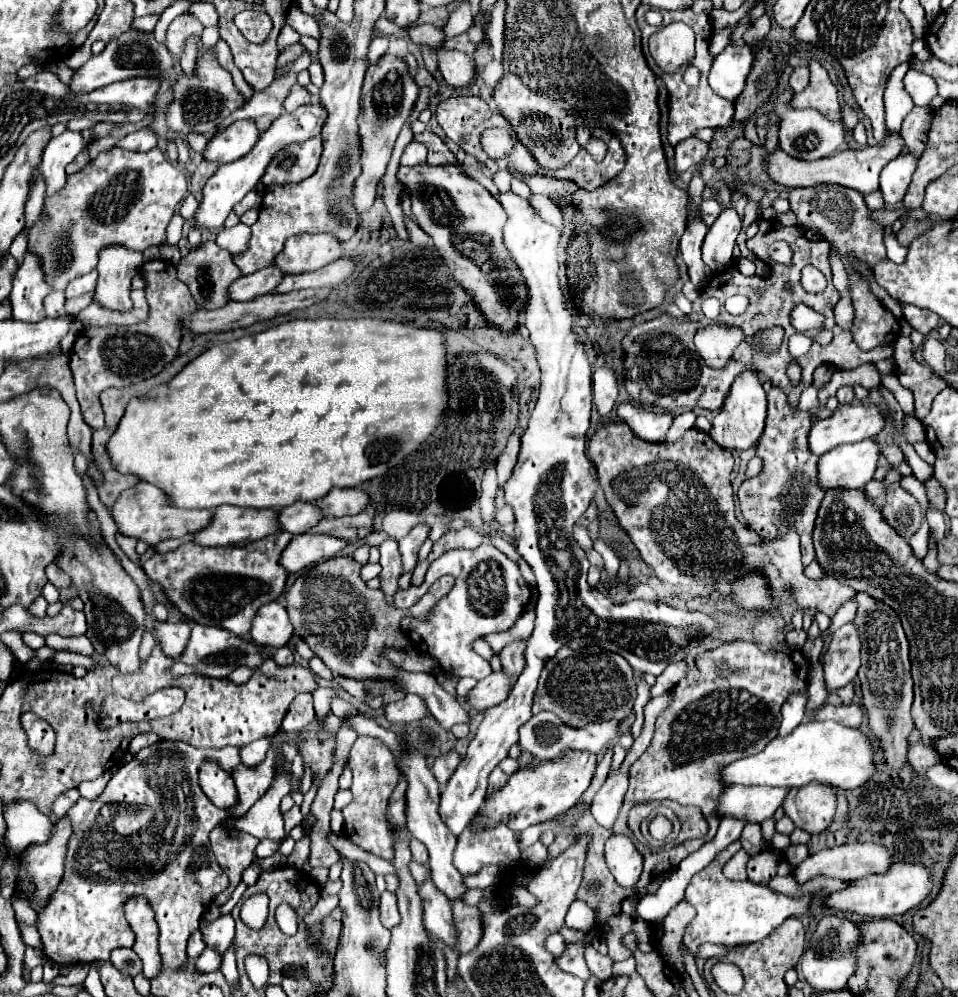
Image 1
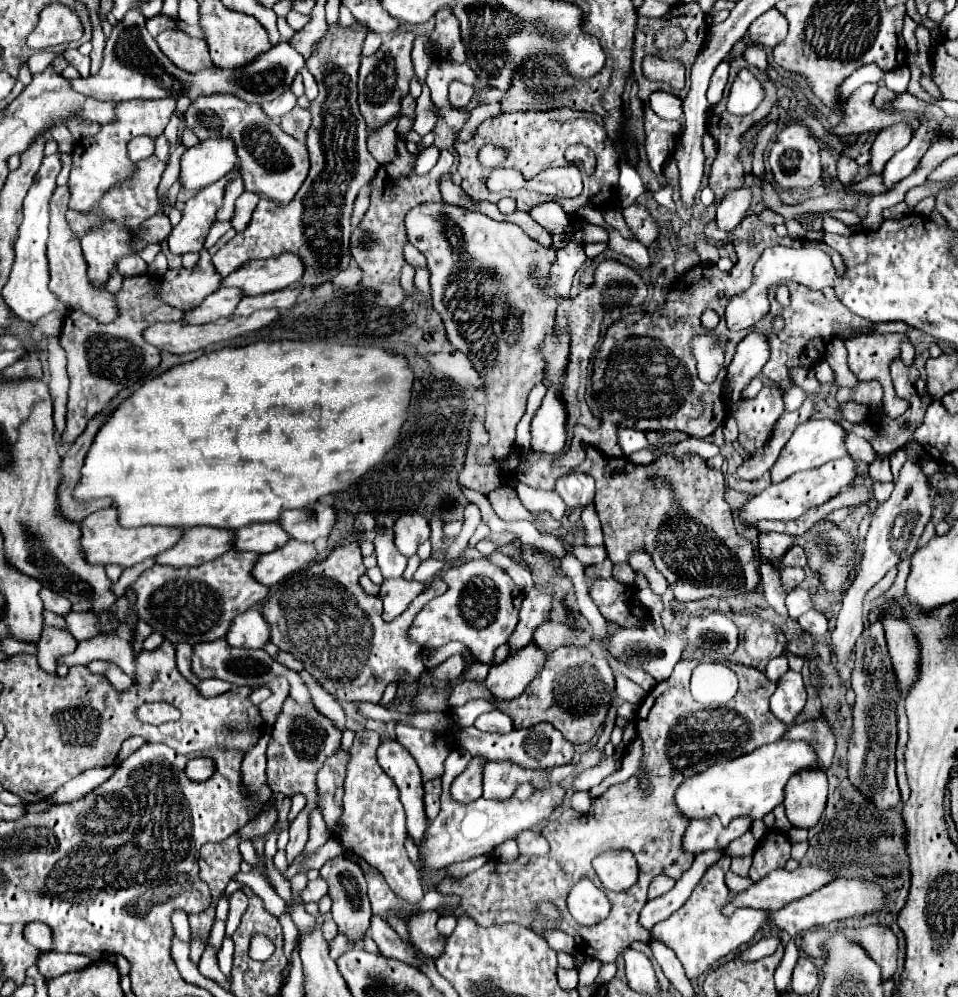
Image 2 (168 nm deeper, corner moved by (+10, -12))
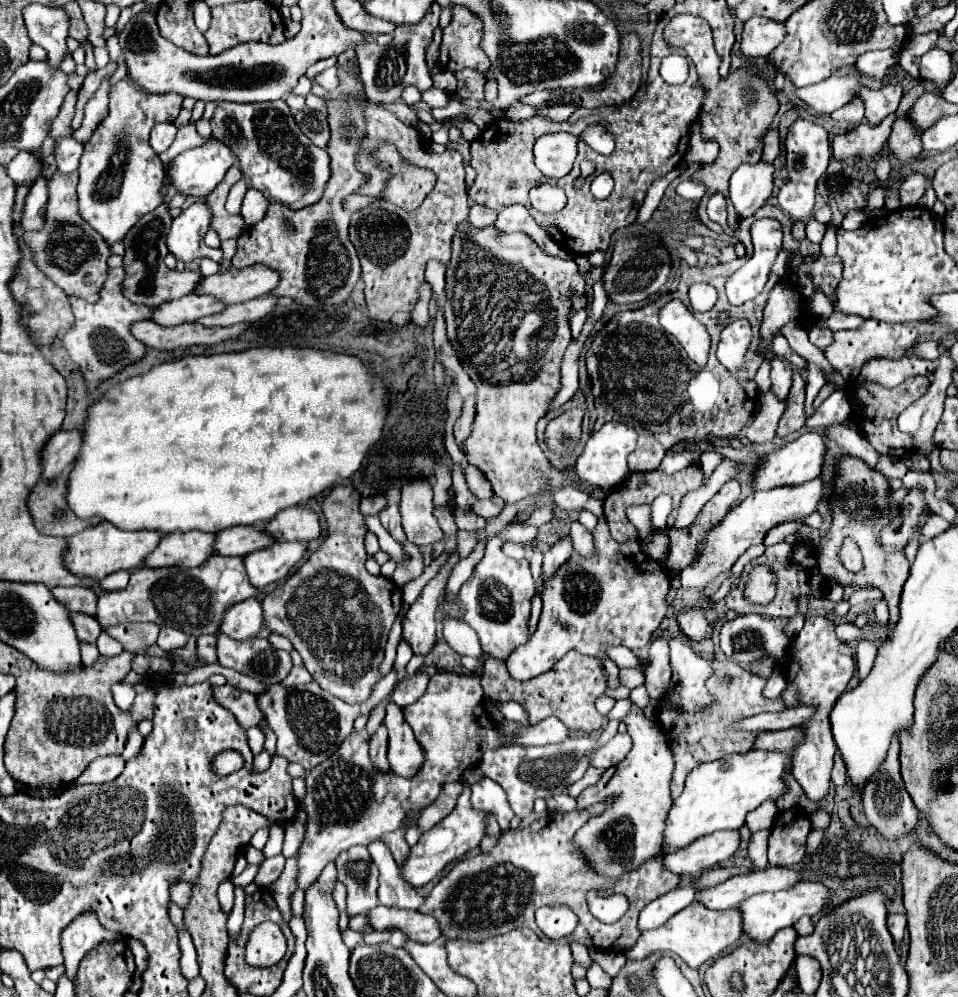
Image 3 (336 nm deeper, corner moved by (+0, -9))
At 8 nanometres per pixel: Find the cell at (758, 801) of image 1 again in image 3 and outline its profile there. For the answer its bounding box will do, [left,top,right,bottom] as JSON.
[664,830,740,876]

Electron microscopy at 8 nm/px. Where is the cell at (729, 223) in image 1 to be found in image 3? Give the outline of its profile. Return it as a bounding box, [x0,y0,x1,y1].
[730,164,772,220]

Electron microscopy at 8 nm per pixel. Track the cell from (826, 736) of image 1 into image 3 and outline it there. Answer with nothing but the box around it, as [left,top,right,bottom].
[664,750,792,852]

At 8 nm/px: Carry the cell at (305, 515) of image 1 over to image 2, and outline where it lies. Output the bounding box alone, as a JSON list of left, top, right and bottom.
[234,523,288,553]

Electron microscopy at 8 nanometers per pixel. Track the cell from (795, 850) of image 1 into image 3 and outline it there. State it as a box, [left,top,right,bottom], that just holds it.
[810,810,830,830]

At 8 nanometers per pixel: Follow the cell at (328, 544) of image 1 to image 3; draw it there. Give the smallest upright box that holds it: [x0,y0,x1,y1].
[244,542,308,590]

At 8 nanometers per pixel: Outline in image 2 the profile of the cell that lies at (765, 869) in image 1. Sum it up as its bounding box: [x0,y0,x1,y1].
[750,829,790,881]

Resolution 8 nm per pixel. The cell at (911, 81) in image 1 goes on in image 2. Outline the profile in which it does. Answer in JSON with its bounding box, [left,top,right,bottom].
[873,86,897,109]

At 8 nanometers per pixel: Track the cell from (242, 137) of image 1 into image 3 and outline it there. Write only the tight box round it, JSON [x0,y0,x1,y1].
[168,138,236,198]

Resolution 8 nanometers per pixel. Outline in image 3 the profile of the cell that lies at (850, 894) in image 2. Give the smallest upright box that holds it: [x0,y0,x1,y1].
[740,882,834,942]

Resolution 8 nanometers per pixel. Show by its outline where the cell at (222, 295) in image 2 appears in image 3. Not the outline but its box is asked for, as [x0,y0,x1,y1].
[152,294,226,326]

